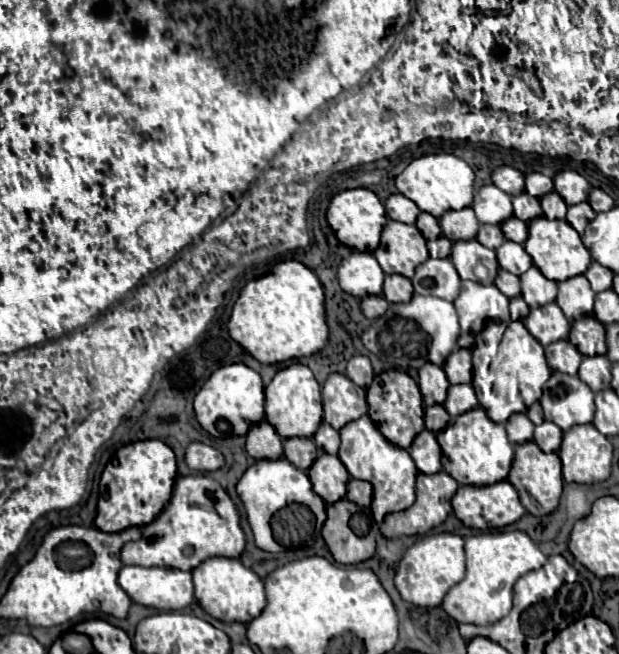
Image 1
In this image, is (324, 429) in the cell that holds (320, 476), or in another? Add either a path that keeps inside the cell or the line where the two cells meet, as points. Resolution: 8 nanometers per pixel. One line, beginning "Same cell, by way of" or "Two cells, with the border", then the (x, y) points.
Two cells, with the border (319, 453), (326, 452), (327, 454), (338, 455)

